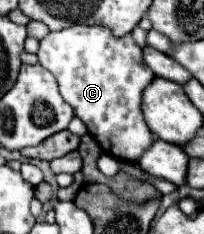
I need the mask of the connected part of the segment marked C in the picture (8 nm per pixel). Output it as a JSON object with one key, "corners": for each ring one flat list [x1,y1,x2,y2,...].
{"corners":[[72,25,48,33,40,41,38,59,56,77,60,95,74,107,102,151,120,161,138,163,140,155,154,143,154,133,144,121,140,103,144,89,156,75,144,63,142,47,132,35,116,39,108,27]]}

